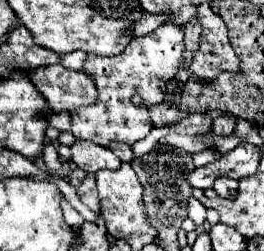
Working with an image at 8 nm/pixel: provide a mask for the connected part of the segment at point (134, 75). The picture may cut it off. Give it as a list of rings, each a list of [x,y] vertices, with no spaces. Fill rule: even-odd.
[[[171,24],[159,26],[153,34],[135,38],[119,56],[95,56],[89,54],[83,70],[95,78],[99,98],[95,106],[77,110],[71,114],[71,132],[77,140],[89,140],[101,146],[107,146],[113,140],[135,144],[151,132],[149,106],[163,100],[165,84],[175,76],[177,66],[183,58],[183,30]],[[139,94],[141,104],[135,106],[131,98]]]

